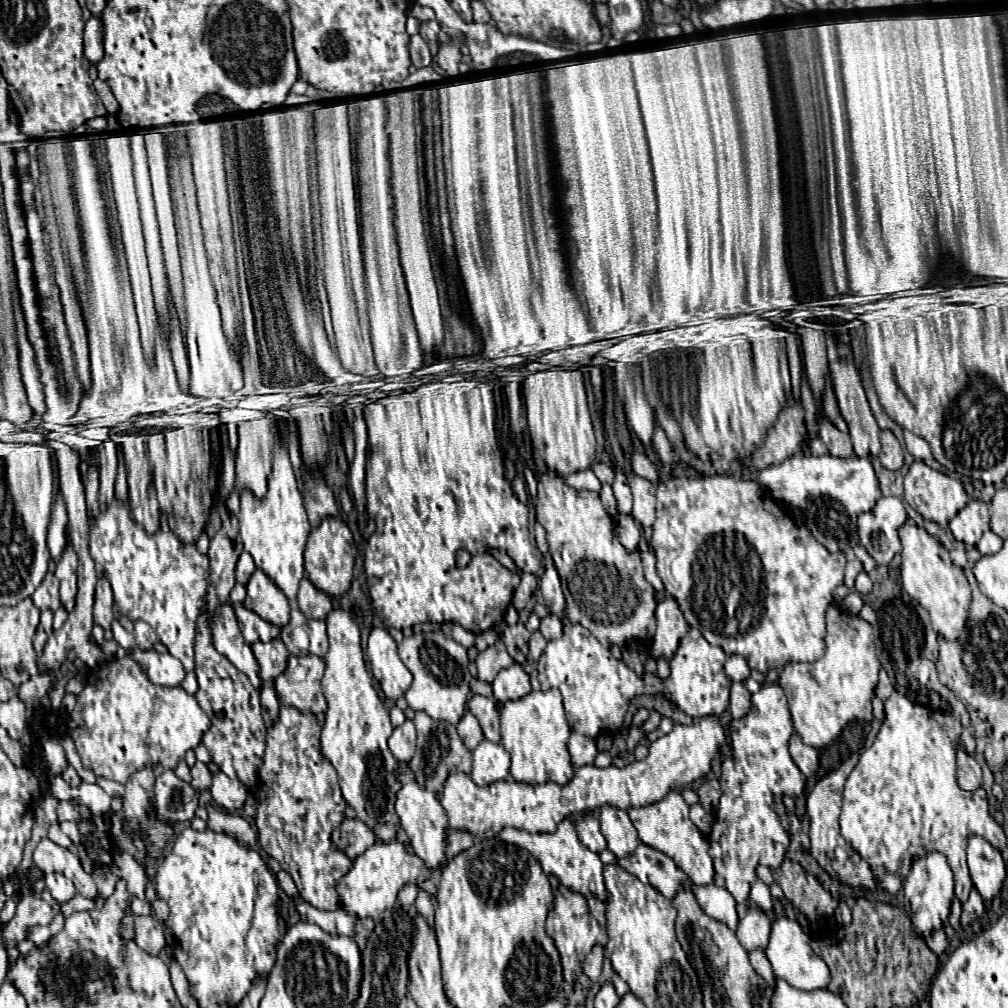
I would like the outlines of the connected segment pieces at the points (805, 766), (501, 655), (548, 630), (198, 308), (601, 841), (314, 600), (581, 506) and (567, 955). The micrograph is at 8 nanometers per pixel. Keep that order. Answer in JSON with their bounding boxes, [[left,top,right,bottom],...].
[[789,733,819,777],[477,637,515,683],[539,615,563,641],[185,275,243,397],[575,813,607,853],[297,577,333,619],[533,463,655,647],[547,885,607,983]]

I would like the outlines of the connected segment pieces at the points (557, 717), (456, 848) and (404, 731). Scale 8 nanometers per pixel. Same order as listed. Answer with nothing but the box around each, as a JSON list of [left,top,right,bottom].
[[501,689,575,785],[439,829,475,867],[389,719,415,761]]

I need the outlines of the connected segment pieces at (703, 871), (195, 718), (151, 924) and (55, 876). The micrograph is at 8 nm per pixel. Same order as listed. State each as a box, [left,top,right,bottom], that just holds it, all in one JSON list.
[[627,791,715,885],[61,657,211,783],[134,915,165,955],[45,873,77,905]]

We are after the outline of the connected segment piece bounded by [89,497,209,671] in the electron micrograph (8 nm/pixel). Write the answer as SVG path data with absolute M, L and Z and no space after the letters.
M117 497L107 505L105 511L99 513L99 517L89 517L89 527L89 551L95 561L97 575L105 577L111 583L119 613L131 621L149 623L158 640L169 647L169 653L183 663L185 671L193 671L197 618L203 609L203 599L209 591L209 557L199 553L193 543L179 541L167 523L163 523L153 535L147 535L145 529L131 519L129 503L119 501Z

